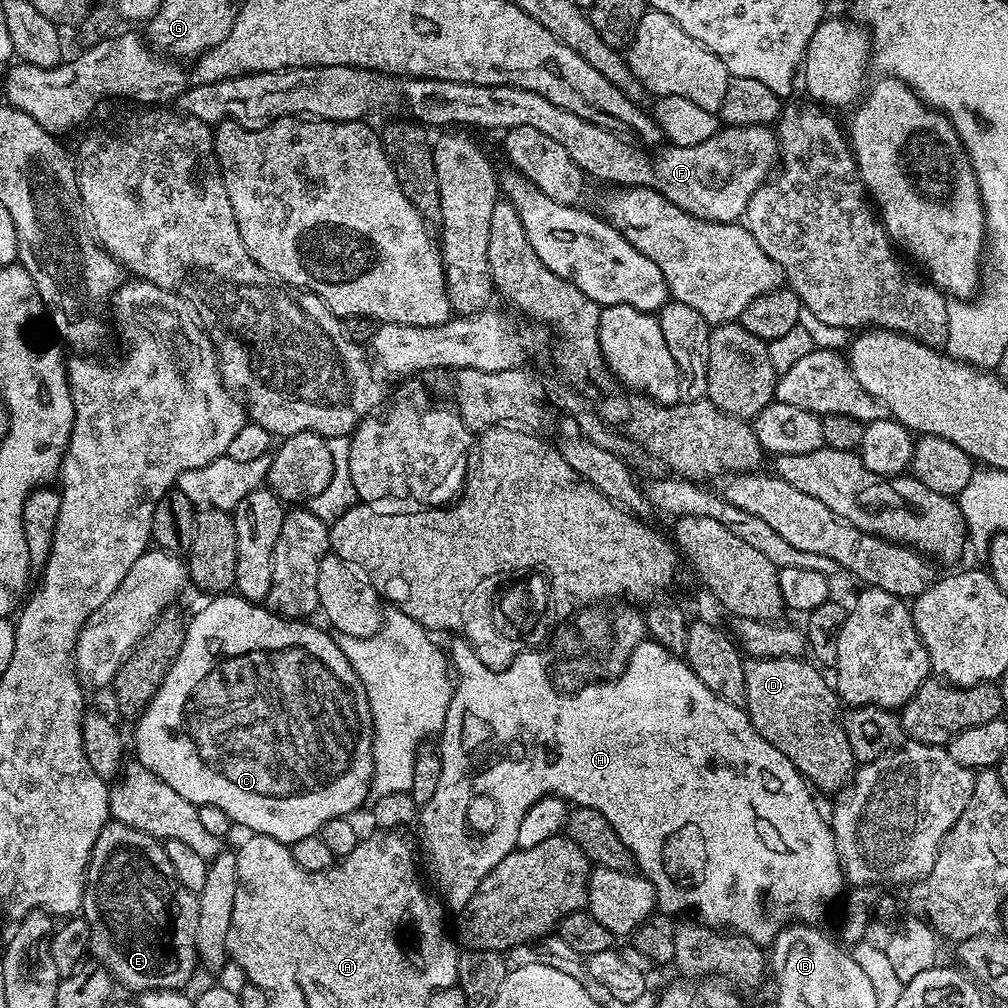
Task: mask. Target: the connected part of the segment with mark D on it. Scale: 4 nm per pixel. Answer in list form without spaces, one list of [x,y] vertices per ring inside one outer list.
[[[795,656],[749,659],[744,666],[743,707],[754,730],[782,750],[813,789],[836,794],[852,783],[858,761],[846,738],[842,701],[819,671],[815,663]]]

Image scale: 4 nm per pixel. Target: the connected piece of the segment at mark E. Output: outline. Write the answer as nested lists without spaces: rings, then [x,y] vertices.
[[[109,822],[104,825],[98,834],[98,842],[94,842],[92,857],[88,860],[82,915],[90,926],[89,953],[95,963],[112,975],[119,987],[121,984],[133,994],[183,989],[183,984],[198,969],[195,950],[198,910],[197,893],[186,890],[186,886],[178,882],[178,874],[174,874],[174,866],[170,866],[170,858],[166,858],[166,850],[161,841],[125,824]]]

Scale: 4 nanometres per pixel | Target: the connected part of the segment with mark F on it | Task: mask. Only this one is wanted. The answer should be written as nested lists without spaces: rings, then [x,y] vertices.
[[[354,66],[255,72],[213,84],[196,84],[182,93],[178,101],[181,113],[201,120],[203,124],[215,126],[231,122],[241,128],[264,128],[283,116],[363,121],[371,112],[400,108],[403,104],[408,107],[407,115],[413,121],[433,129],[467,126],[469,129],[507,130],[530,126],[560,143],[581,172],[591,179],[593,176],[596,180],[605,180],[608,186],[654,188],[683,212],[723,224],[743,217],[751,195],[773,175],[780,158],[777,133],[767,124],[741,128],[724,126],[706,138],[706,142],[698,142],[698,146],[664,146],[657,156],[647,160],[643,147],[629,142],[623,135],[594,126],[594,122],[586,122],[586,118],[578,118],[578,114],[570,114],[570,110],[562,110],[562,106],[554,106],[550,98],[542,98],[542,94],[534,94],[534,90],[522,90],[513,84],[482,86],[425,76],[401,78]]]

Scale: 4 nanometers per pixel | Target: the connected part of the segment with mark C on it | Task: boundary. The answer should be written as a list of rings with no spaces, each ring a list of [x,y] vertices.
[[[216,594],[216,595],[213,595],[213,596],[212,596],[212,597],[211,597],[211,599],[209,599],[209,600],[212,600],[212,601],[210,601],[210,602],[209,602],[209,604],[208,604],[208,605],[206,605],[206,606],[205,606],[205,608],[204,608],[204,609],[202,609],[202,610],[201,610],[201,612],[200,612],[200,613],[198,613],[198,614],[197,614],[197,616],[196,616],[196,617],[194,617],[194,618],[193,618],[193,620],[192,620],[192,621],[191,621],[191,620],[190,620],[190,619],[189,619],[189,620],[188,620],[188,621],[187,621],[187,624],[186,624],[186,631],[185,631],[185,634],[184,634],[184,641],[183,641],[183,642],[182,642],[182,650],[181,650],[181,651],[180,651],[180,653],[179,653],[179,654],[178,654],[178,658],[177,658],[177,659],[176,659],[176,661],[175,661],[175,662],[174,662],[174,663],[173,663],[173,664],[172,664],[172,665],[171,665],[171,666],[170,666],[170,670],[169,670],[169,671],[168,671],[168,673],[167,673],[167,674],[166,674],[166,678],[165,678],[165,679],[164,679],[164,681],[163,681],[163,682],[162,682],[162,683],[161,683],[161,684],[160,684],[160,689],[159,689],[159,690],[158,690],[158,691],[156,691],[156,693],[155,693],[155,694],[154,694],[154,698],[153,698],[153,699],[152,699],[152,700],[151,700],[151,701],[150,701],[150,703],[148,703],[148,708],[147,708],[147,709],[146,709],[146,710],[145,710],[145,712],[144,712],[144,713],[142,713],[142,715],[141,715],[141,716],[140,716],[140,719],[139,719],[139,720],[137,720],[137,721],[135,721],[135,724],[134,724],[134,728],[136,728],[136,756],[135,756],[135,759],[136,759],[136,760],[137,760],[137,761],[138,761],[138,763],[140,763],[140,764],[141,764],[141,765],[142,765],[142,766],[146,766],[146,770],[150,770],[150,771],[151,771],[151,772],[153,772],[153,773],[154,773],[154,775],[156,775],[156,776],[157,776],[157,777],[158,777],[158,778],[162,778],[162,782],[166,782],[166,786],[170,786],[170,790],[174,790],[174,791],[176,791],[176,793],[178,793],[178,794],[182,794],[182,798],[186,798],[186,799],[187,799],[187,800],[188,800],[188,801],[189,801],[189,802],[191,802],[191,803],[192,803],[192,804],[194,804],[194,805],[197,805],[197,806],[199,806],[199,805],[202,805],[202,804],[205,804],[205,805],[206,805],[206,806],[218,806],[218,810],[226,810],[226,814],[227,814],[227,815],[228,815],[228,817],[229,817],[229,818],[230,818],[230,819],[231,819],[231,820],[232,820],[232,822],[233,822],[233,825],[236,825],[236,826],[239,826],[239,827],[240,827],[240,824],[241,824],[241,826],[242,826],[242,827],[244,827],[244,828],[248,828],[248,829],[244,829],[244,830],[247,830],[247,831],[248,831],[248,832],[249,832],[249,833],[252,833],[252,834],[255,834],[255,835],[257,835],[257,836],[269,836],[269,837],[270,837],[270,838],[274,838],[274,839],[275,839],[275,840],[277,840],[277,841],[278,841],[278,842],[282,842],[282,843],[283,843],[283,844],[287,844],[287,845],[289,845],[289,846],[291,846],[291,845],[292,845],[292,844],[293,844],[293,843],[294,843],[294,842],[298,842],[298,841],[299,841],[299,840],[301,840],[301,839],[302,839],[302,838],[306,838],[306,837],[307,837],[307,836],[315,836],[315,835],[317,835],[317,833],[319,833],[319,831],[320,831],[320,828],[321,828],[321,826],[322,826],[322,825],[323,825],[323,824],[325,824],[325,823],[326,823],[326,822],[330,822],[330,821],[331,821],[331,820],[333,820],[333,819],[334,819],[334,818],[338,818],[338,817],[339,817],[339,816],[342,816],[342,817],[345,817],[345,818],[348,818],[348,817],[351,817],[351,816],[352,816],[352,815],[353,815],[353,814],[352,814],[352,813],[351,813],[351,812],[352,812],[352,811],[354,811],[354,810],[355,810],[355,808],[360,808],[360,807],[362,807],[362,806],[363,806],[363,804],[364,804],[364,799],[366,799],[366,798],[367,798],[367,799],[369,799],[369,796],[370,796],[370,793],[371,793],[371,790],[372,790],[372,771],[373,771],[373,770],[374,770],[374,754],[373,754],[373,753],[372,753],[372,715],[371,715],[371,714],[370,714],[370,702],[369,702],[369,701],[368,701],[368,699],[367,699],[367,698],[366,698],[366,690],[365,690],[365,689],[364,689],[364,687],[363,687],[363,686],[362,686],[362,682],[361,682],[361,681],[360,681],[360,679],[359,679],[359,678],[358,678],[358,674],[354,674],[354,666],[350,666],[350,662],[349,662],[349,661],[348,661],[348,659],[347,659],[347,658],[346,658],[346,654],[342,654],[342,650],[341,650],[341,649],[340,649],[340,648],[339,648],[339,647],[338,647],[338,645],[337,645],[337,644],[336,644],[336,636],[335,636],[335,635],[333,635],[333,633],[332,633],[332,632],[331,632],[331,631],[328,631],[328,632],[329,632],[329,633],[328,633],[328,632],[323,632],[323,630],[322,630],[322,629],[320,629],[320,628],[315,628],[315,626],[314,626],[314,625],[312,625],[312,624],[308,624],[308,623],[312,623],[312,622],[305,622],[305,621],[304,621],[304,620],[286,620],[286,619],[284,619],[284,617],[283,617],[283,616],[276,616],[276,615],[275,615],[275,614],[274,614],[274,613],[272,613],[272,612],[269,612],[269,611],[268,611],[268,609],[267,609],[267,607],[264,607],[264,606],[261,606],[261,605],[260,605],[260,604],[259,604],[259,603],[256,603],[256,602],[253,602],[253,601],[250,601],[250,600],[247,600],[247,599],[246,599],[246,598],[242,598],[242,597],[241,597],[241,596],[239,596],[239,595],[238,595],[238,594]]]

